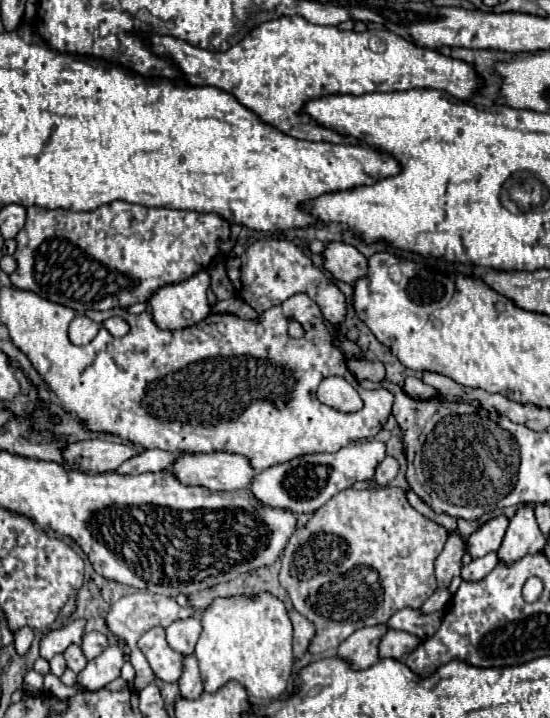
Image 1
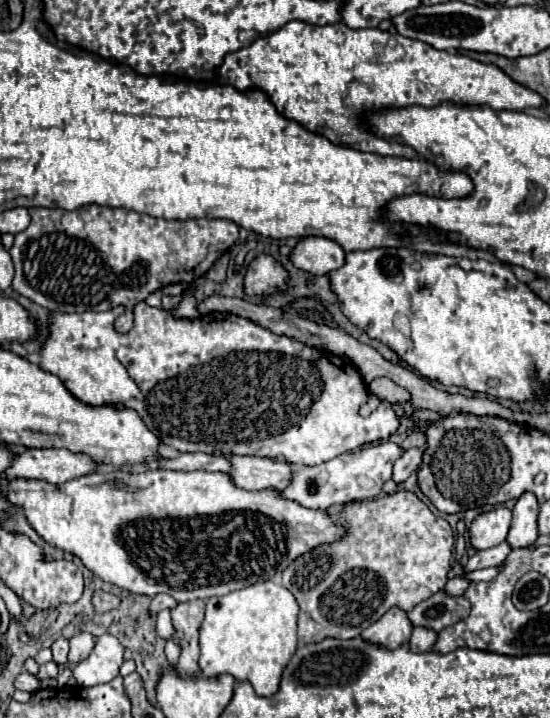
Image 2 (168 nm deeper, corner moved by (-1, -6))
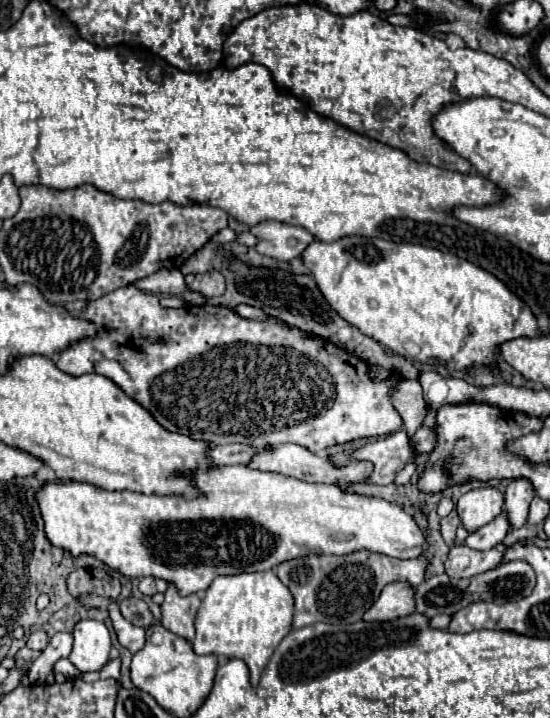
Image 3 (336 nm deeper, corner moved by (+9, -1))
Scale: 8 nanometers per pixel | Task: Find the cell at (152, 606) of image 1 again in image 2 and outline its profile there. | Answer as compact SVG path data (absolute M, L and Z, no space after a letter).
M158 594L158 596L154 596L154 600L150 602L150 614L152 616L156 616L158 612L162 612L162 610L174 610L174 606L176 606L176 600L170 596L170 594Z

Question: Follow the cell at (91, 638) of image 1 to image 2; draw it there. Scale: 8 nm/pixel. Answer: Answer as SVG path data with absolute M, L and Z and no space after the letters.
M82 632L82 634L76 634L74 638L70 638L68 660L72 664L86 660L90 656L90 650L94 650L94 642L96 642L96 638L90 632Z

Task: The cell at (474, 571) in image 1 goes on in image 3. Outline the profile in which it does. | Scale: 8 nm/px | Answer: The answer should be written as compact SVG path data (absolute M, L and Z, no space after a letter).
M502 511L502 513L500 513L496 519L492 519L488 525L484 525L484 527L480 527L478 531L470 533L470 535L466 537L466 545L472 547L472 549L480 549L480 551L492 549L494 545L498 545L498 543L504 541L508 529L510 529L508 513Z

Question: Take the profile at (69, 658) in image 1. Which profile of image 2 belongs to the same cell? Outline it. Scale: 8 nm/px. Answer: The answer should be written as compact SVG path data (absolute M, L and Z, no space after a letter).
M60 638L52 644L52 652L54 652L54 662L60 664L60 666L66 666L68 664L68 652L70 652L70 646L68 646L68 640Z

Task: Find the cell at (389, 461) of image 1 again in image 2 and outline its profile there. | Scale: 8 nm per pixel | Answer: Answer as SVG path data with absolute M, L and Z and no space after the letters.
M410 448L406 450L398 462L394 462L394 470L392 470L392 480L396 484L402 484L412 472L416 472L420 468L420 462L422 462L422 452L416 450L416 448Z

